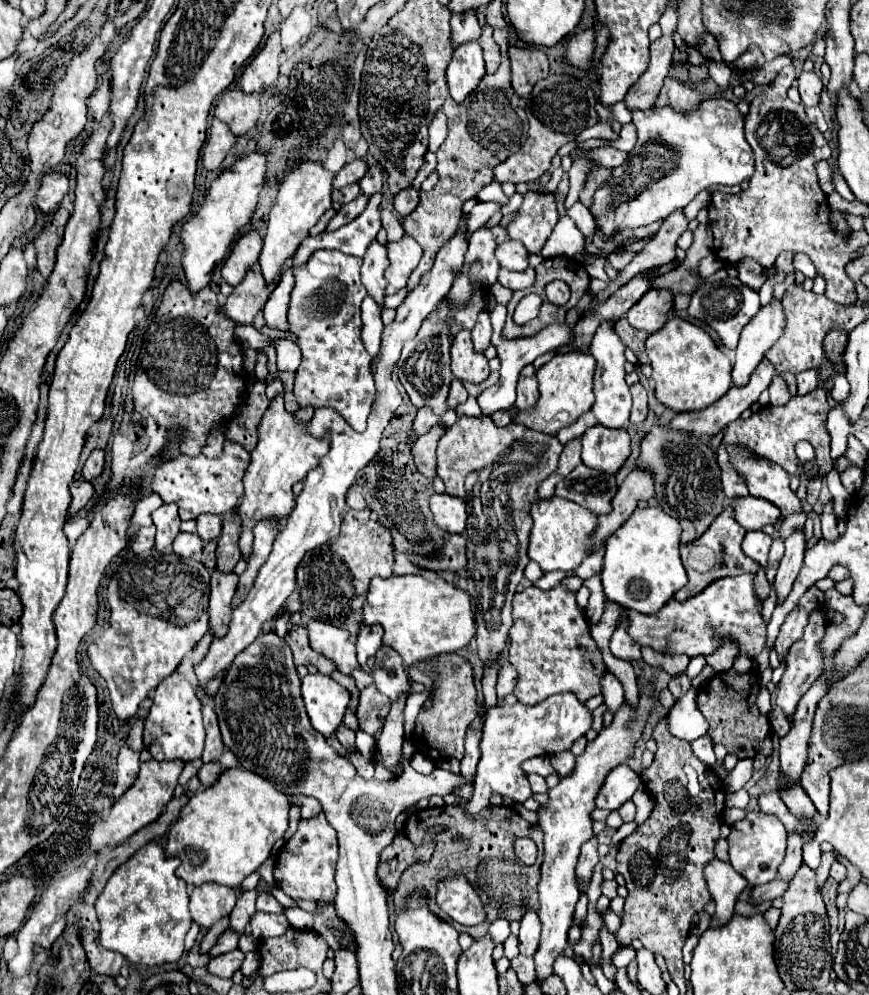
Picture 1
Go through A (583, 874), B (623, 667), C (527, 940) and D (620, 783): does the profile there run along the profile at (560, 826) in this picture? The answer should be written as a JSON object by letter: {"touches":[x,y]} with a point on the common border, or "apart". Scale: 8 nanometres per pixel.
{"A":{"touches":[576,865]},"B":{"touches":[636,699]},"C":{"touches":[540,933]},"D":{"touches":[605,780]}}

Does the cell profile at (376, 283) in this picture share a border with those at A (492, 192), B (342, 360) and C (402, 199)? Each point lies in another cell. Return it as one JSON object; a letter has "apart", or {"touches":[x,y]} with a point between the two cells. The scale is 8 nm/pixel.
{"A":"apart","B":{"touches":[360,277]},"C":"apart"}

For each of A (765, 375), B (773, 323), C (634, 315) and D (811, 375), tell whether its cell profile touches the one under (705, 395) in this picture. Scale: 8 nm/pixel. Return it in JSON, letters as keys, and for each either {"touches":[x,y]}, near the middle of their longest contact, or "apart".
{"A":{"touches":[707,405]},"B":{"touches":[730,375]},"C":{"touches":[661,326]},"D":"apart"}

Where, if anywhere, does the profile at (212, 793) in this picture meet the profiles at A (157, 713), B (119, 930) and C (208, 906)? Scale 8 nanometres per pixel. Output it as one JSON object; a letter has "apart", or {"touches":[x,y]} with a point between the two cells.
{"A":"apart","B":{"touches":[171,855]},"C":{"touches":[225,885]}}

